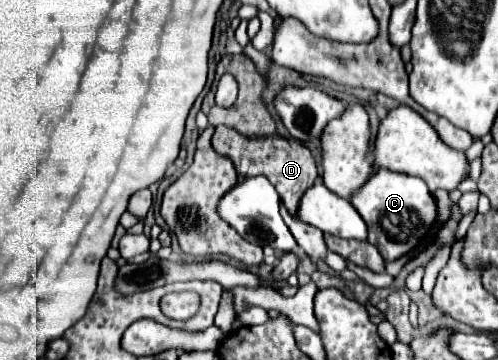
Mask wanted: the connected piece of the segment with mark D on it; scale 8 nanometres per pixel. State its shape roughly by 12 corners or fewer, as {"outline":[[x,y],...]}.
{"outline":[[217,127],[211,145],[241,181],[265,175],[297,217],[319,173],[299,141]]}

